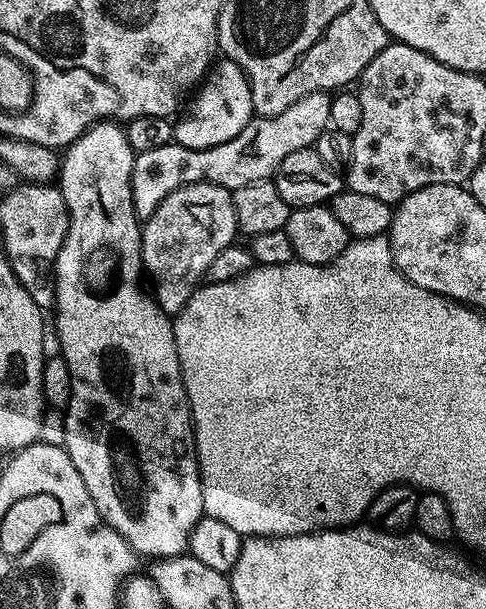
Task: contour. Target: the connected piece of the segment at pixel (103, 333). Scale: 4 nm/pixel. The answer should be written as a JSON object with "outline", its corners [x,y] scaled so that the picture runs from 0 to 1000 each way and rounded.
{"outline":[[[202,202],[175,213],[148,238],[140,240],[121,274],[121,309],[134,338],[142,348],[138,386],[130,392],[130,406],[121,412],[117,429],[109,435],[109,491],[113,516],[117,514],[117,560],[126,565],[121,585],[138,596],[138,609],[146,609],[146,655],[132,672],[134,729],[132,736],[146,747],[146,760],[154,760],[154,773],[171,780],[171,793],[179,793],[179,806],[208,841],[210,852],[265,893],[276,910],[298,915],[348,915],[362,918],[389,900],[401,865],[418,847],[418,806],[414,805],[414,768],[405,764],[405,726],[397,722],[397,677],[389,672],[389,657],[381,631],[372,621],[372,598],[360,570],[356,548],[358,522],[333,507],[313,479],[307,481],[288,468],[294,456],[290,433],[290,373],[292,365],[278,346],[274,332],[274,261],[276,248],[261,235],[255,210],[241,202]]]}

